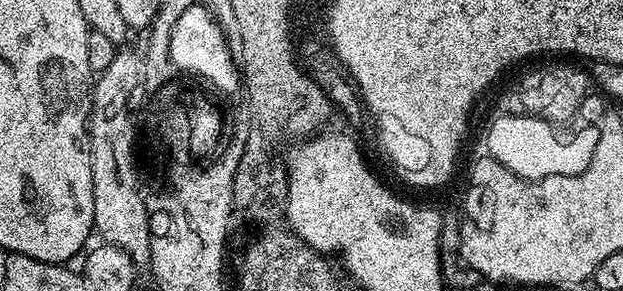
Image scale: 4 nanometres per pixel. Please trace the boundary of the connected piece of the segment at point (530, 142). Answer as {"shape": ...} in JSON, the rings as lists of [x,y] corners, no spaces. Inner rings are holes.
{"shape":[[[498,115],[487,132],[486,153],[523,179],[580,174],[589,166],[593,153],[596,152],[597,141],[600,139],[598,125],[592,124],[579,129],[567,142],[557,138],[553,130],[552,123],[536,115]]]}

